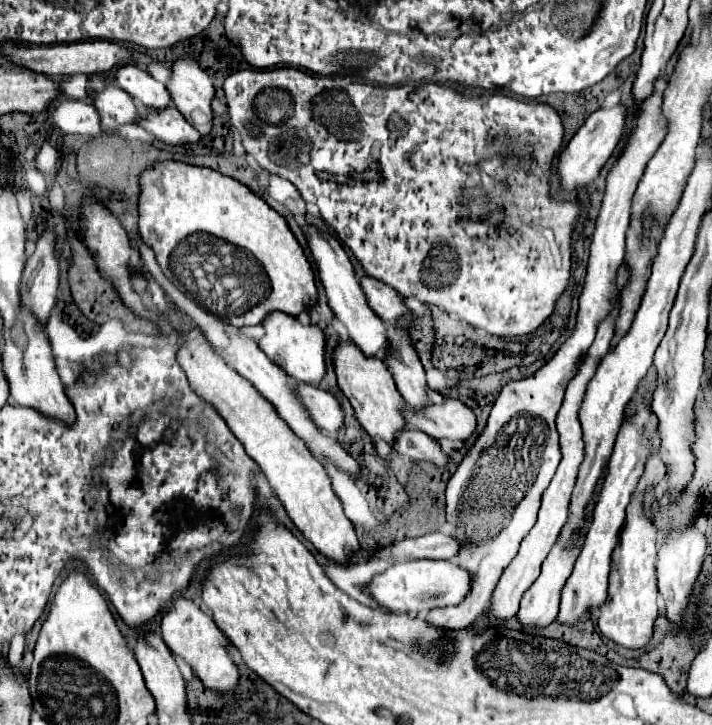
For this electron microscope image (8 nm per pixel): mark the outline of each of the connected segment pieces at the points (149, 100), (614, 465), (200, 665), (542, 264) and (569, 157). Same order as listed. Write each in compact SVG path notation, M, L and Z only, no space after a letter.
M126 63L118 67L116 71L116 83L138 103L144 107L154 107L154 109L164 109L170 105L170 95L168 89L156 81L150 73L144 69L138 69L132 63Z
M632 403L632 417L624 419L618 439L614 443L614 453L608 461L608 473L604 477L598 501L594 505L594 519L588 529L586 543L582 547L582 553L574 565L574 571L570 579L566 581L562 589L562 603L558 621L560 623L574 623L582 619L588 611L598 609L600 603L606 599L608 589L608 573L610 573L610 555L618 543L618 533L624 525L624 511L630 503L630 497L634 493L634 487L638 485L638 479L642 477L644 463L650 457L652 451L658 451L660 439L658 439L658 419L652 415L642 403Z
M176 597L172 607L162 615L162 639L166 645L180 657L186 659L186 663L192 667L192 671L200 677L200 681L216 691L232 691L238 683L238 667L234 665L232 657L226 651L226 637L216 627L214 619L202 611L194 601L186 597Z
M292 67L238 71L224 81L224 87L230 121L240 131L246 153L252 155L262 169L294 183L304 201L318 205L322 219L338 233L338 239L350 247L350 251L358 257L370 277L392 285L406 297L414 295L426 305L442 307L444 311L458 315L462 321L468 321L472 327L486 329L490 335L498 337L528 335L536 327L540 327L544 319L554 311L554 303L562 295L570 279L570 240L580 206L578 200L554 201L548 197L551 165L564 135L560 115L550 105L538 101L520 101L506 95L462 97L456 91L436 83L424 83L424 87L418 89L412 85L376 87L370 83L350 81L346 77L314 77Z
M622 105L602 107L602 109L594 111L586 119L586 123L576 131L576 135L570 139L570 143L560 153L560 159L558 159L560 187L564 191L576 191L580 187L586 187L586 185L590 185L598 177L600 169L610 159L610 155L614 153L618 141L622 139L622 133L624 133L624 115L626 115L626 107L622 107Z

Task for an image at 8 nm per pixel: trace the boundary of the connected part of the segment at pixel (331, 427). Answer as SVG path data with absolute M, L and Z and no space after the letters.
M296 383L296 391L306 407L310 419L320 427L336 435L336 431L344 425L344 413L340 403L328 393L308 383Z

